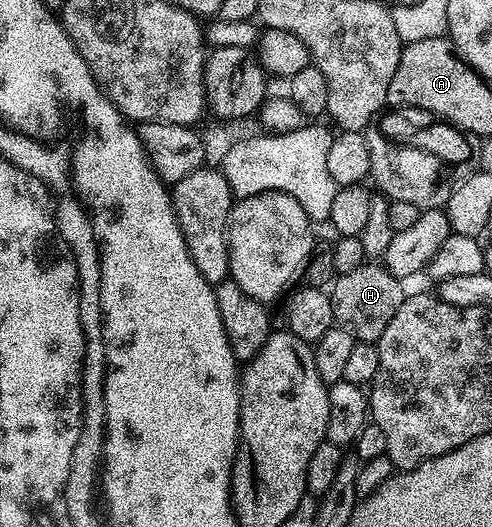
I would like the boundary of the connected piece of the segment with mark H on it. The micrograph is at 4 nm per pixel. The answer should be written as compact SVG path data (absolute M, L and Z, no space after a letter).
M366 261L351 273L337 275L332 280L329 300L333 306L333 321L336 326L347 329L359 343L376 343L377 338L387 329L391 317L407 297L406 284L396 279L385 266L377 261Z

